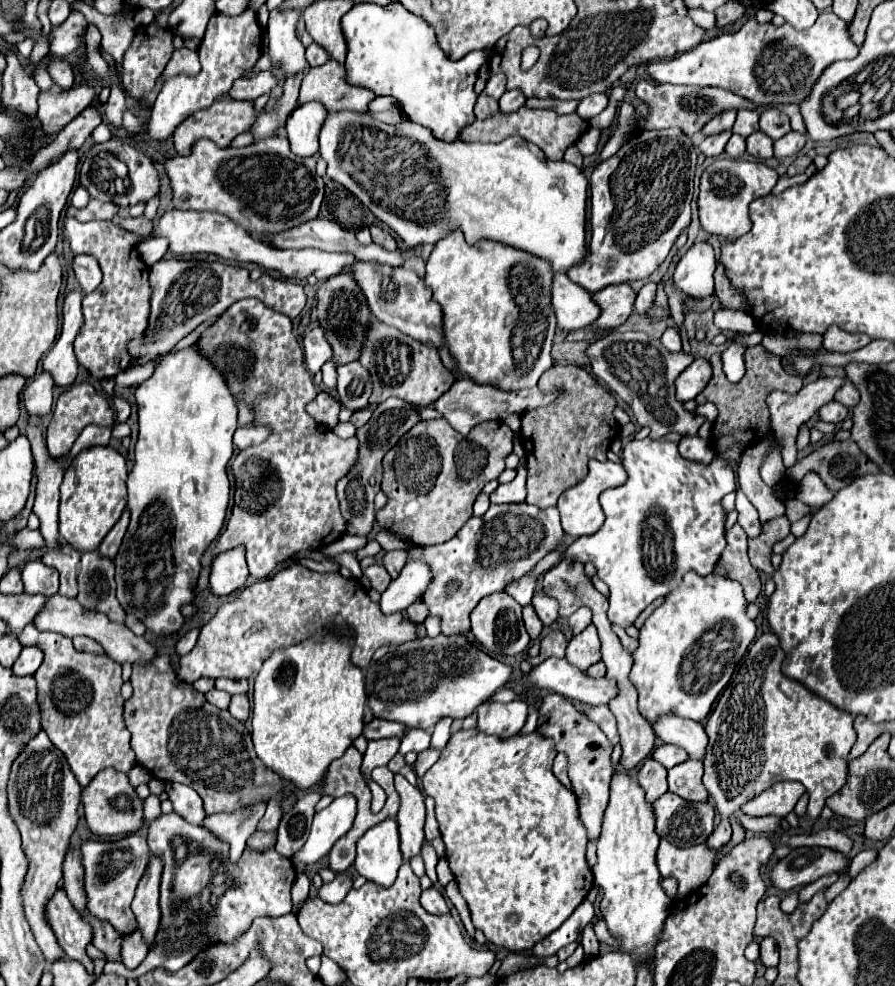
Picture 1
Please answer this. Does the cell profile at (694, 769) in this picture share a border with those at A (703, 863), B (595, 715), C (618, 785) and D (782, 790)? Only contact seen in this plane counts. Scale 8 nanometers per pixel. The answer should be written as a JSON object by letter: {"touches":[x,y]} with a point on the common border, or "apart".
{"A":"apart","B":"apart","C":"apart","D":"apart"}

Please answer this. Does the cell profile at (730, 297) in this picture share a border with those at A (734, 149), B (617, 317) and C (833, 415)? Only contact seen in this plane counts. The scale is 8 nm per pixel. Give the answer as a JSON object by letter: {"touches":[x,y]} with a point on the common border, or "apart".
{"A":"apart","B":"apart","C":"apart"}

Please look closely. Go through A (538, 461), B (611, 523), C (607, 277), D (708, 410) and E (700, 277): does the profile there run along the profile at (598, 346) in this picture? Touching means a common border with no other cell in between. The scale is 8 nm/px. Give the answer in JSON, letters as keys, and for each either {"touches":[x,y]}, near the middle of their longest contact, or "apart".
{"A":{"touches":[610,391]},"B":{"touches":[656,439]},"C":"apart","D":{"touches":[700,415]},"E":"apart"}

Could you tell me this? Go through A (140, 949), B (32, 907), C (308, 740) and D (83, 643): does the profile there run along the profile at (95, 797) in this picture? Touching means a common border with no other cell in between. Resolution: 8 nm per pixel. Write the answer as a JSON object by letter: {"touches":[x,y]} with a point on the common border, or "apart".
{"A":"apart","B":{"touches":[81,801]},"C":"apart","D":"apart"}

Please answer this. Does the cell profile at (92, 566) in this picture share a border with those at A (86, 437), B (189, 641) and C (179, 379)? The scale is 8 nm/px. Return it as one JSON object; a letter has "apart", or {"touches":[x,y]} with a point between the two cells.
{"A":"apart","B":"apart","C":{"touches":[116,587]}}

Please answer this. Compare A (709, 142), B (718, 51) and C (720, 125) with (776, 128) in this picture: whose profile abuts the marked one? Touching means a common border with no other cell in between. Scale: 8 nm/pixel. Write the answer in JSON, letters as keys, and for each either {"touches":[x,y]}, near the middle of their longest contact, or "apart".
{"A":"apart","B":{"touches":[770,105]},"C":"apart"}

